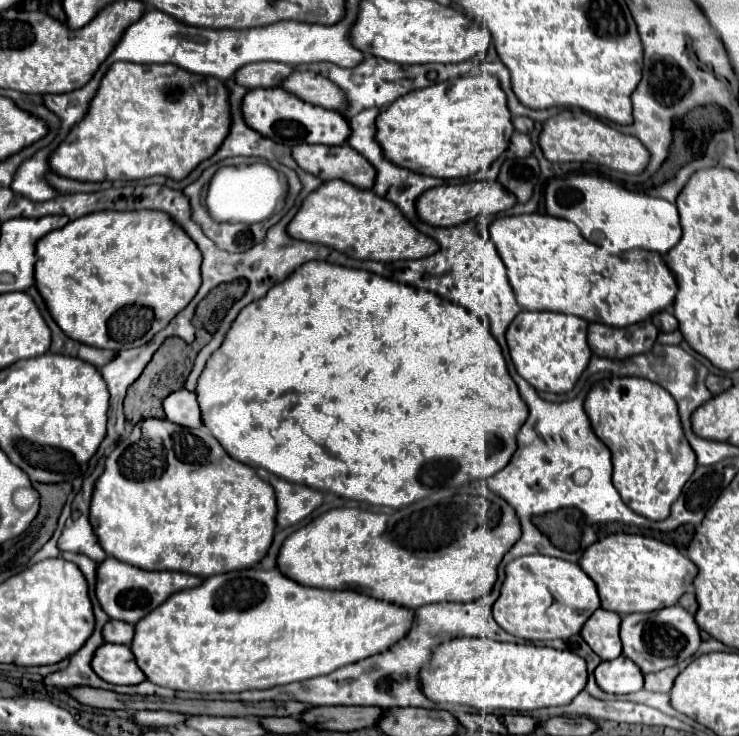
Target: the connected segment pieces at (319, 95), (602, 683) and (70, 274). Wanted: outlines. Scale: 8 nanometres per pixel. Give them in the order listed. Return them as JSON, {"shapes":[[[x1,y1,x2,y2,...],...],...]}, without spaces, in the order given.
{"shapes":[[[294,70,288,78,280,82,280,88,284,88,286,92,294,94,296,98,308,104,322,106,326,110,340,110,344,106,342,90,324,76,314,72]],[[618,656,610,662,600,662,594,670,596,684,608,694,630,694,644,686,642,672,626,656]],[[160,210,94,212,68,222,36,244,36,290,50,316,72,340,106,350,124,350,152,340,168,322,188,306,200,288,202,254,188,234]]]}

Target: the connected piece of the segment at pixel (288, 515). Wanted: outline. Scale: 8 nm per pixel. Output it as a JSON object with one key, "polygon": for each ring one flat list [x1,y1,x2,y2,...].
{"polygon":[[270,476,270,484,276,492,276,526,288,528,304,520,308,514,312,514,322,504,322,492,316,492,308,486,286,482,278,476]]}

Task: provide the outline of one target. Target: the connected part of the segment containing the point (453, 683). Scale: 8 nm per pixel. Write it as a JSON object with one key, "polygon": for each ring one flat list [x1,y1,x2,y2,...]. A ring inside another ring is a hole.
{"polygon":[[454,638,440,644,430,662,420,670,418,680,420,688,432,702,450,702,450,704,466,704,478,708,486,714,494,710,516,710,516,712,532,712,536,708,546,706,564,706,570,704,572,698,584,688,588,678,586,662,568,650,554,650,546,646,534,644,506,644,494,642,490,638]]}

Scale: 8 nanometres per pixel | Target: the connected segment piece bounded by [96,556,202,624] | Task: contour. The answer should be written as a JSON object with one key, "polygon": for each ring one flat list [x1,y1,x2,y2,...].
{"polygon":[[108,556,104,562,98,564,96,570,96,598,100,608,108,614,108,618,136,624,142,616,146,616,156,606,160,606,170,594,186,588,194,588,200,582,202,582,200,576,192,576,184,572,150,572]]}

